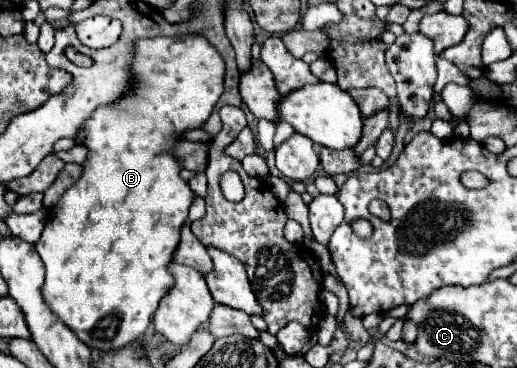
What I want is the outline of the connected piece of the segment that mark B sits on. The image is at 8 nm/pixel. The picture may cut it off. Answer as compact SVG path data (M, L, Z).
M186 34L186 36L156 36L156 38L144 38L144 40L134 40L134 58L130 64L130 74L132 74L132 84L130 88L118 98L118 102L112 102L108 106L98 106L94 110L94 114L86 120L84 128L86 128L86 140L84 146L88 148L88 156L86 162L82 164L82 176L70 186L70 190L66 190L62 194L62 198L56 204L56 210L50 212L50 218L46 222L46 228L36 244L36 252L40 254L44 266L46 266L46 282L42 288L44 300L50 306L50 310L92 350L100 350L100 352L108 352L108 350L118 350L134 340L138 340L148 324L150 324L150 316L156 312L160 300L168 294L168 290L174 286L174 278L168 270L168 266L174 260L174 252L178 248L180 242L180 228L184 226L186 218L188 218L188 208L194 200L194 192L190 190L188 182L180 176L182 172L182 164L178 162L178 158L172 154L174 144L182 138L184 132L194 130L194 128L202 128L210 116L210 112L214 110L218 98L224 92L224 60L220 56L220 52L204 38L204 36L194 36L194 34Z

